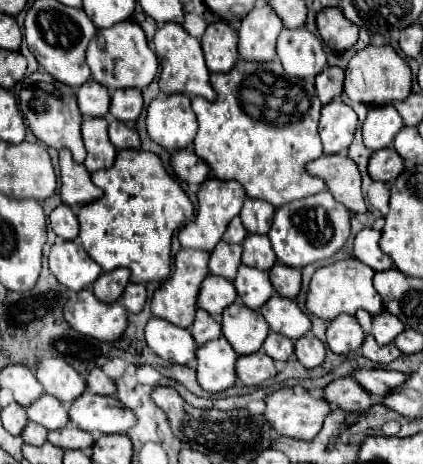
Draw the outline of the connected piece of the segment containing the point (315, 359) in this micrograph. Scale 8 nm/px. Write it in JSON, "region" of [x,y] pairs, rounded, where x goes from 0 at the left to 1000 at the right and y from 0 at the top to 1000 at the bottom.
{"region":[[[726,720],[697,733],[697,767],[721,793],[745,793],[745,789],[759,789],[759,780],[768,776],[768,746],[754,728],[745,728],[740,720]]]}

